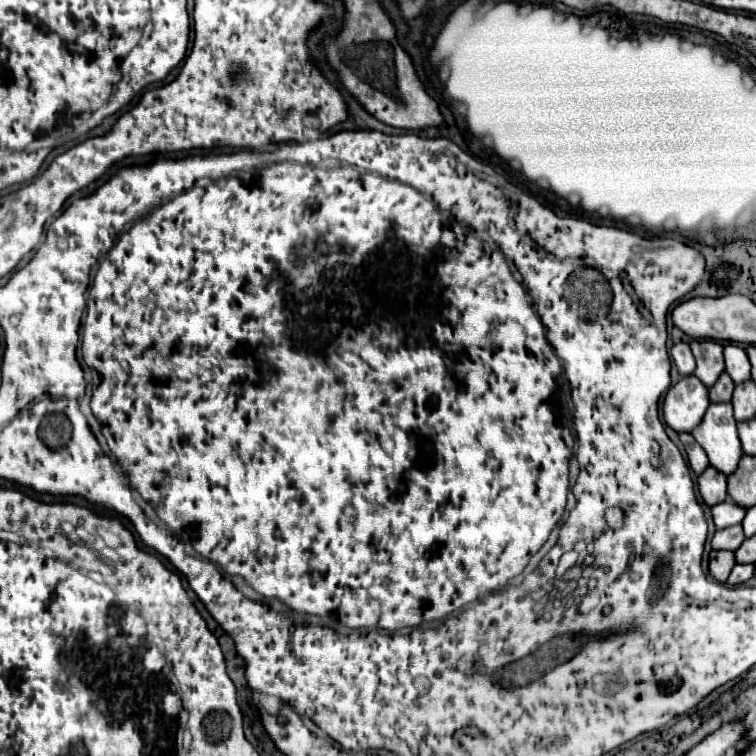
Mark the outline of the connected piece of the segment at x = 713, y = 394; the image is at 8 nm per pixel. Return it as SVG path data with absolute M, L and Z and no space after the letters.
M722 373L718 381L710 387L710 401L712 403L728 403L732 399L734 391L734 381L730 379L728 373Z

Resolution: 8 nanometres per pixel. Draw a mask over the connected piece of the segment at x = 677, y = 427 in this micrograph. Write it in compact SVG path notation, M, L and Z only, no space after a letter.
M688 375L682 377L676 385L672 385L664 397L662 413L664 421L676 431L692 431L704 417L708 409L708 389L698 381L698 377Z

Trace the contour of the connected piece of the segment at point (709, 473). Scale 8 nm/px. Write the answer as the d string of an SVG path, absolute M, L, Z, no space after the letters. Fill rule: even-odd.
M708 467L700 477L698 477L698 491L700 497L706 505L718 505L726 501L726 475L722 475L718 469Z

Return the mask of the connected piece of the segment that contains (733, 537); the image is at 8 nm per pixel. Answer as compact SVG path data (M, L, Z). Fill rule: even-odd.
M734 525L734 527L726 527L714 533L712 537L712 549L726 549L726 551L736 551L744 541L744 533L742 533L742 525Z

